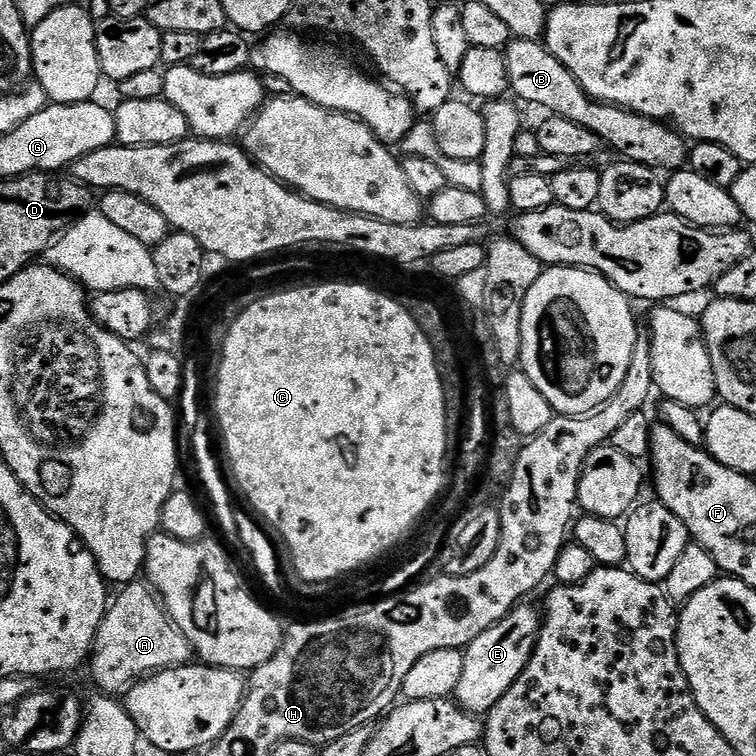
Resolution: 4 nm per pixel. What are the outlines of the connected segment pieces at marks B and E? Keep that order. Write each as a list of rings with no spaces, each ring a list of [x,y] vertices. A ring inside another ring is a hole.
[[[513,39],[503,49],[503,53],[508,71],[508,87],[517,101],[537,104],[538,107],[545,108],[545,113],[570,118],[570,122],[578,122],[578,126],[594,130],[601,142],[607,147],[609,144],[614,151],[621,152],[625,161],[644,164],[647,168],[657,170],[680,170],[685,167],[690,144],[681,133],[667,123],[639,116],[638,113],[616,104],[603,104],[600,100],[592,99],[582,90],[574,74],[570,74],[570,70],[566,70],[566,66],[562,66],[562,62],[558,62],[558,58],[554,58],[554,54],[550,54],[540,40]]]
[[[521,602],[510,614],[506,614],[506,618],[502,618],[502,622],[490,626],[490,630],[482,630],[482,634],[478,634],[478,638],[463,649],[462,678],[458,678],[454,693],[454,699],[461,708],[473,714],[487,714],[502,698],[502,694],[514,686],[536,649],[541,619],[539,607],[531,608],[528,602]]]

